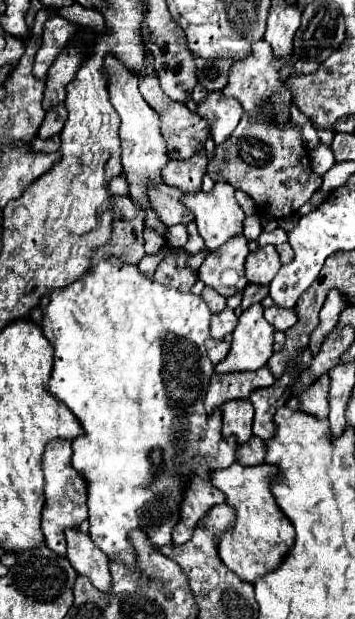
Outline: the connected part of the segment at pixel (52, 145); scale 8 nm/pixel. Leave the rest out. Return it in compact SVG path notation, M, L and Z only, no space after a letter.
M57 133L57 137L49 137L49 141L41 141L41 137L35 137L33 141L31 141L33 145L33 149L39 149L39 151L45 151L45 153L51 153L51 151L57 151L59 149L59 133Z

